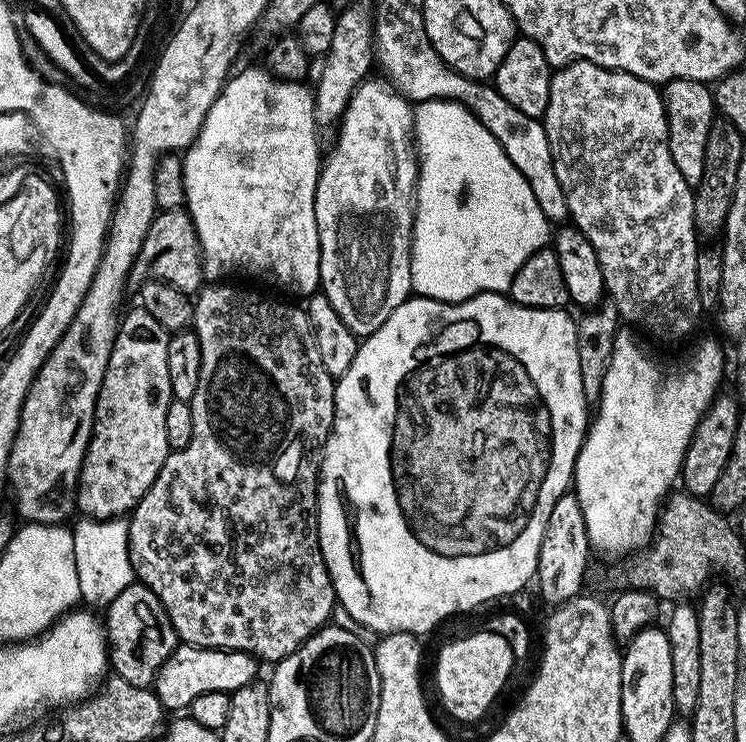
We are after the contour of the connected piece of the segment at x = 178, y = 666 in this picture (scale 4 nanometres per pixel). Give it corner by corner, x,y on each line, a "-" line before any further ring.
180,642
156,675
154,691
165,709
187,710
198,694
210,694
210,690
231,694
253,683
257,679
256,667
258,661
249,652
229,652
226,648
195,648
193,644

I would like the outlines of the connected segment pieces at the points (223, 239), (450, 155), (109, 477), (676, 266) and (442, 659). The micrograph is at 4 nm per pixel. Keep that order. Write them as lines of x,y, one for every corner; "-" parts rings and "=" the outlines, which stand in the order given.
264,66
248,68
245,72
238,72
225,83
219,98
214,102
214,106
210,106
196,140
182,156
184,181
186,182
184,203
188,217
194,222
194,230
198,234
200,257
204,263
204,280
224,282
229,278
236,278
232,276
241,272
244,276
257,276
260,280
273,280
274,283
281,284
286,291
297,292
301,298
307,298
320,288
320,243
318,242
318,226
314,218
314,202
316,201
316,187
320,177
322,151
320,152
320,144
316,141
318,129
316,126
314,92
307,83
276,79
=
421,100
414,108
414,147
418,157
418,175
416,177
416,217
412,223
412,257
410,258
410,278
412,292
416,296
425,296
431,300
445,300
447,304
457,304
459,300
469,300
479,292
507,293
514,282
514,274
518,274
518,266
530,258
540,248
545,247
550,240
550,221
542,214
538,202
534,199
534,190
530,190
530,182
518,174
518,166
506,158
506,150
478,122
478,118
455,100
=
133,306
123,313
116,329
116,341
98,390
94,410
94,426
84,461
80,467
80,482
76,486
76,506
87,519
115,520
131,513
136,504
154,486
154,478
162,470
170,451
166,442
166,410
172,401
170,369
166,366
166,346
169,331
145,308
=
574,60
564,68
553,71
550,82
550,102
542,117
546,130
546,138
550,142
550,154
554,158
554,174
558,174
558,186
562,186
562,194
566,194
566,206
571,223
586,238
590,238
590,246
594,246
594,254
598,254
598,262
604,279
604,290
607,299
618,310
621,321
637,324
656,336
684,336
702,316
699,306
698,287
695,281
695,262
698,253
698,233
694,222
694,188
682,178
678,166
674,166
674,158
670,158
668,145
668,115
664,109
664,97
661,89
648,80
638,78
634,74
615,72
613,68
603,68
589,60
=
483,630
452,640
436,656
436,688
444,708
456,720
480,720
500,696
514,657
506,638

